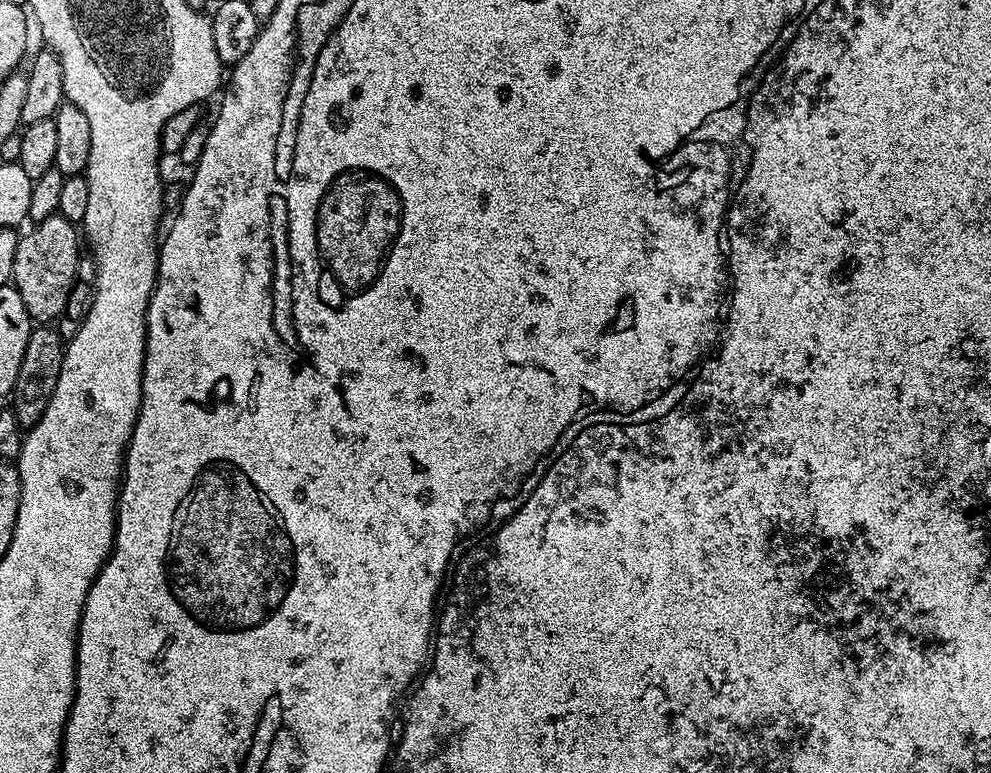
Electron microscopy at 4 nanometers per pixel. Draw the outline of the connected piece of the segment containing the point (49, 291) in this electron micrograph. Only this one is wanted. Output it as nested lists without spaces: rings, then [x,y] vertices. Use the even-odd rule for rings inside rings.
[[[59,214],[46,218],[29,229],[25,236],[21,235],[17,239],[11,283],[18,294],[22,294],[22,302],[33,322],[48,326],[59,321],[67,308],[71,288],[77,282],[76,271],[82,259],[82,240],[77,225]]]

